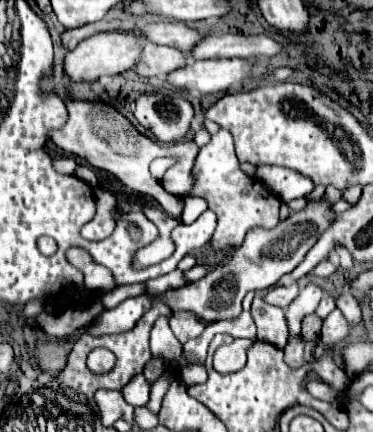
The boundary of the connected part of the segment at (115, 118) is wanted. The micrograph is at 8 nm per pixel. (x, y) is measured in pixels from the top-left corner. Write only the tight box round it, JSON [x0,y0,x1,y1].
[49,101,199,219]

